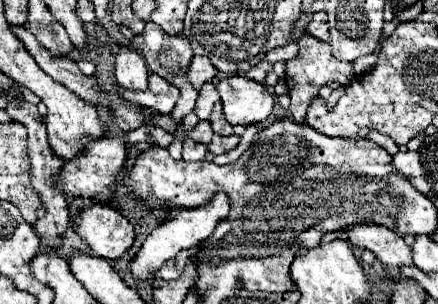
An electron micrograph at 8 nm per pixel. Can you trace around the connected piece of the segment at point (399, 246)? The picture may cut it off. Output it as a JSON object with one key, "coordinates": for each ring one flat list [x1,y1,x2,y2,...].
{"coordinates":[[362,223,344,227,342,233,352,247,370,249,376,259,384,265,392,279,400,277,400,265,412,265,412,249,398,233,378,227,374,223]]}

